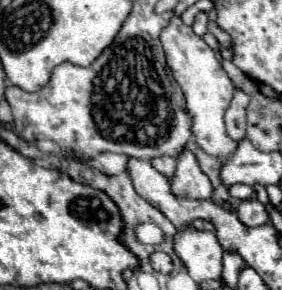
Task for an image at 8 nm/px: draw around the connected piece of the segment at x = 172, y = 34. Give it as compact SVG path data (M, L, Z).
M176 16L170 18L166 30L162 30L162 34L160 34L160 40L162 40L162 48L166 52L166 62L172 68L174 78L186 96L186 108L188 108L190 116L194 118L192 134L198 142L198 146L206 154L220 156L220 158L234 154L236 142L226 134L226 126L224 126L224 112L230 106L234 84L228 78L228 74L224 72L222 64L218 62L218 56L200 36L196 36L192 32L190 26L186 26Z

